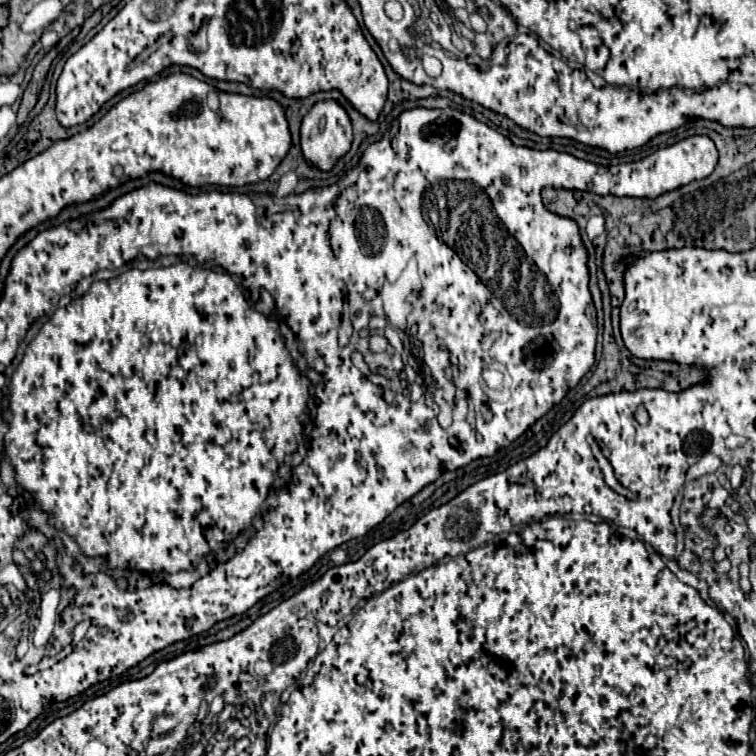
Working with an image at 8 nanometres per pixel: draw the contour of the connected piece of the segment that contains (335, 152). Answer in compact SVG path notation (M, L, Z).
M336 101L316 103L308 115L302 119L300 127L300 147L306 163L320 171L332 171L336 161L350 151L352 145L352 125L346 111Z

